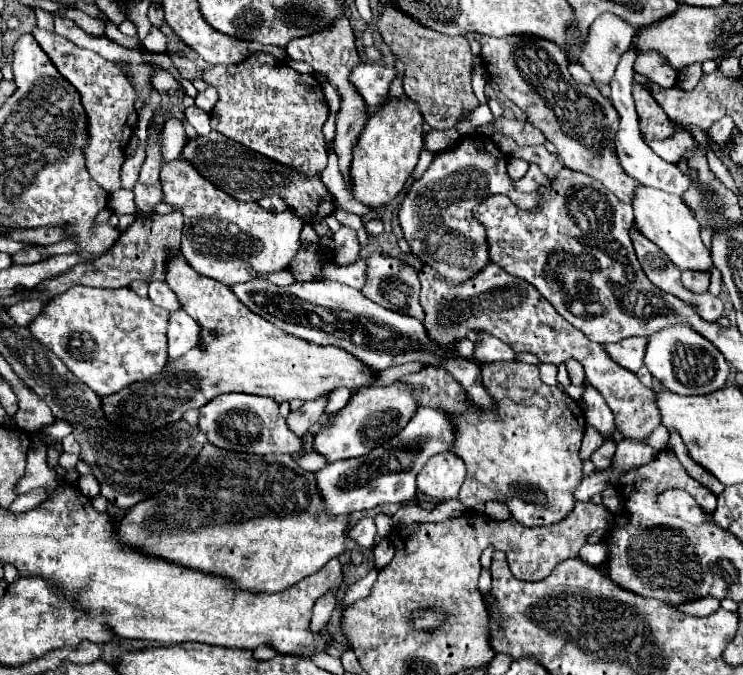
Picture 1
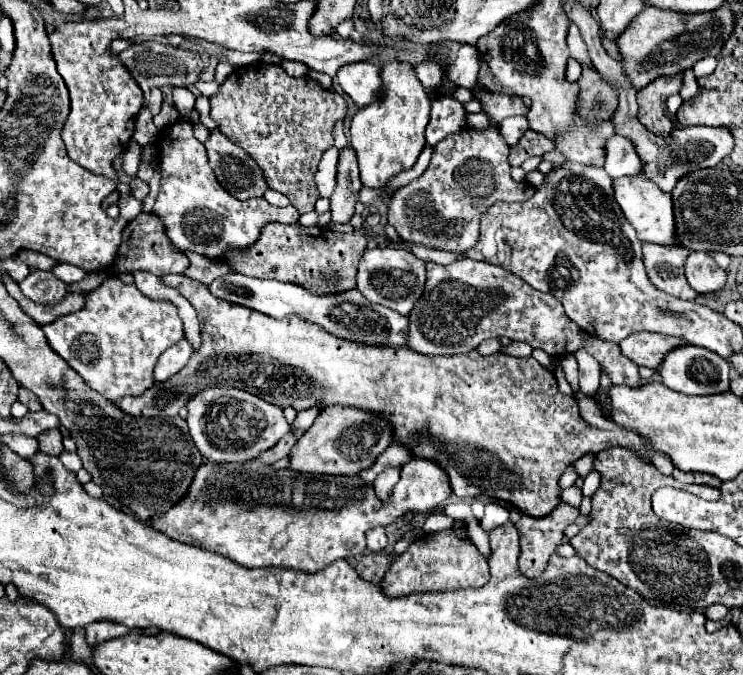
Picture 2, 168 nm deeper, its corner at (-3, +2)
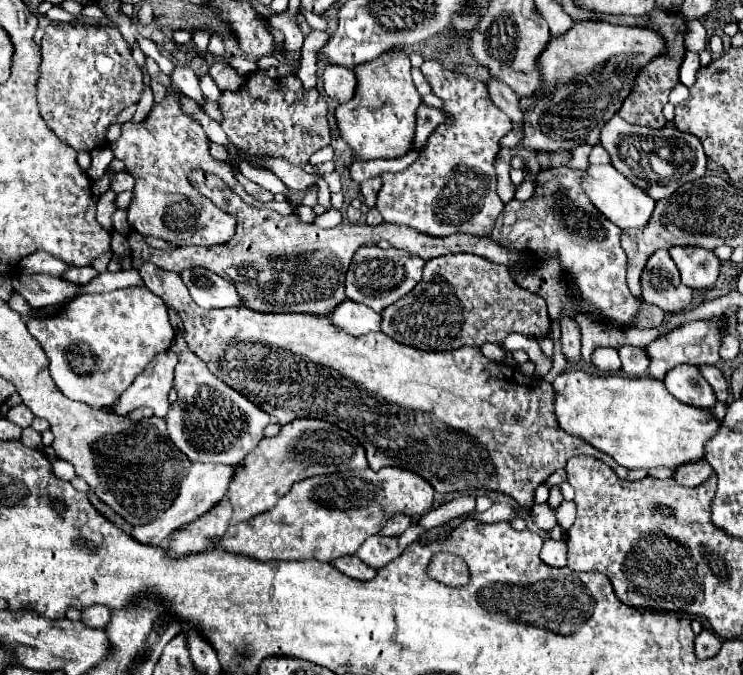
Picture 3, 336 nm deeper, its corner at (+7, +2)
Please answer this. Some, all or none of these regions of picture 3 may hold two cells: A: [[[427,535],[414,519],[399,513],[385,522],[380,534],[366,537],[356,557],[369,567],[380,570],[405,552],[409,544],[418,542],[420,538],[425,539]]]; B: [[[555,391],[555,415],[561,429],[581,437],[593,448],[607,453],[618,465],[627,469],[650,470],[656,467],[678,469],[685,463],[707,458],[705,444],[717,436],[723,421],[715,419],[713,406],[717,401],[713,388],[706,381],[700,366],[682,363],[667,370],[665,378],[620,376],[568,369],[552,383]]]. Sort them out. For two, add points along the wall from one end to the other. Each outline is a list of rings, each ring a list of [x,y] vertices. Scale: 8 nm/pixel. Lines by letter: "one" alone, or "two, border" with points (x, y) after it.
A: two, border (413, 521), (400, 534), (380, 534)
B: two, border (662, 380), (661, 382), (666, 390), (682, 403), (693, 404), (700, 408), (711, 410)

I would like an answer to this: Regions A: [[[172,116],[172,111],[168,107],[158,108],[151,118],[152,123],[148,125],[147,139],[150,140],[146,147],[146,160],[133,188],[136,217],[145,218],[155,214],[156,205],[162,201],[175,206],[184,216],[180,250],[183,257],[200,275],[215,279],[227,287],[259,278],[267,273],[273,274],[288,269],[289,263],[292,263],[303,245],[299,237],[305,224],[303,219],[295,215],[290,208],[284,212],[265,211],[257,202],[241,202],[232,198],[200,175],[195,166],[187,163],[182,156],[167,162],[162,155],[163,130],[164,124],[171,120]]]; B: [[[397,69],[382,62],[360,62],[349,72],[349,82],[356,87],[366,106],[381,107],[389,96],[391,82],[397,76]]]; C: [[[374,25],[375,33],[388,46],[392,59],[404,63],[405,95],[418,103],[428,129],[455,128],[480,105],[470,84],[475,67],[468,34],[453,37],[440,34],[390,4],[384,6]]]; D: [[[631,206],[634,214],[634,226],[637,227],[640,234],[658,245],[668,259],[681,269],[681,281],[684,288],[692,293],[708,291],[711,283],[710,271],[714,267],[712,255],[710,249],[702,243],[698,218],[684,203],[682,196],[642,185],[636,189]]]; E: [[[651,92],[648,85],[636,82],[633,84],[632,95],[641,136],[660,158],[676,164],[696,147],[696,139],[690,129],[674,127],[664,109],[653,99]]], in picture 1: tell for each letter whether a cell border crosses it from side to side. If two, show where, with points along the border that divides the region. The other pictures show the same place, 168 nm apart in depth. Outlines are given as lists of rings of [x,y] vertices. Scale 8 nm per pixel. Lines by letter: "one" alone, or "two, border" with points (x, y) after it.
A: two, border (167, 162), (159, 173), (163, 200)
B: one
C: one
D: two, border (681, 271), (693, 269), (709, 273)
E: two, border (675, 128), (664, 138), (650, 139), (647, 142)

